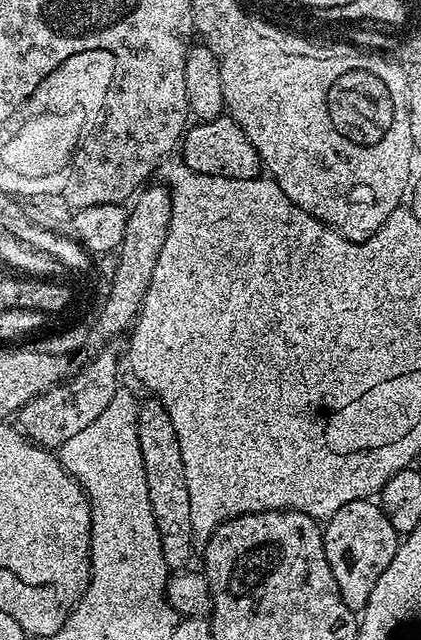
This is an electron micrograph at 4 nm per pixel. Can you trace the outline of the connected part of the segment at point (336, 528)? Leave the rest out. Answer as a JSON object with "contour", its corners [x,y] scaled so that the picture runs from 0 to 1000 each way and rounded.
{"contour":[[[886,780],[848,781],[827,784],[827,791],[808,791],[798,803],[779,808],[765,828],[765,845],[789,903],[798,903],[808,934],[817,934],[817,947],[827,947],[827,953],[843,959],[860,958],[865,947],[874,947],[874,934],[903,897],[912,897],[922,878],[931,878],[941,866],[950,834],[931,816],[922,816],[905,786]]]}

